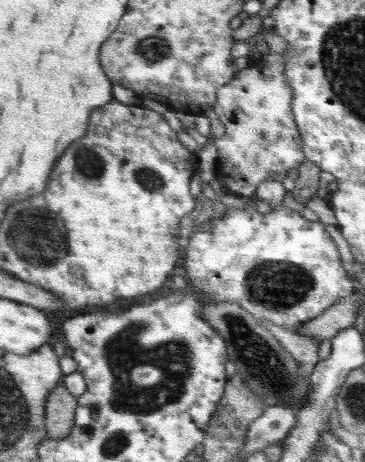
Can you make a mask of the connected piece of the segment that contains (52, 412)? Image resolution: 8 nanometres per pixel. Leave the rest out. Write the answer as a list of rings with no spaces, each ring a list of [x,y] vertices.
[[[58,381],[45,403],[45,430],[48,438],[62,440],[69,436],[72,429],[77,398],[65,387],[64,381]]]

